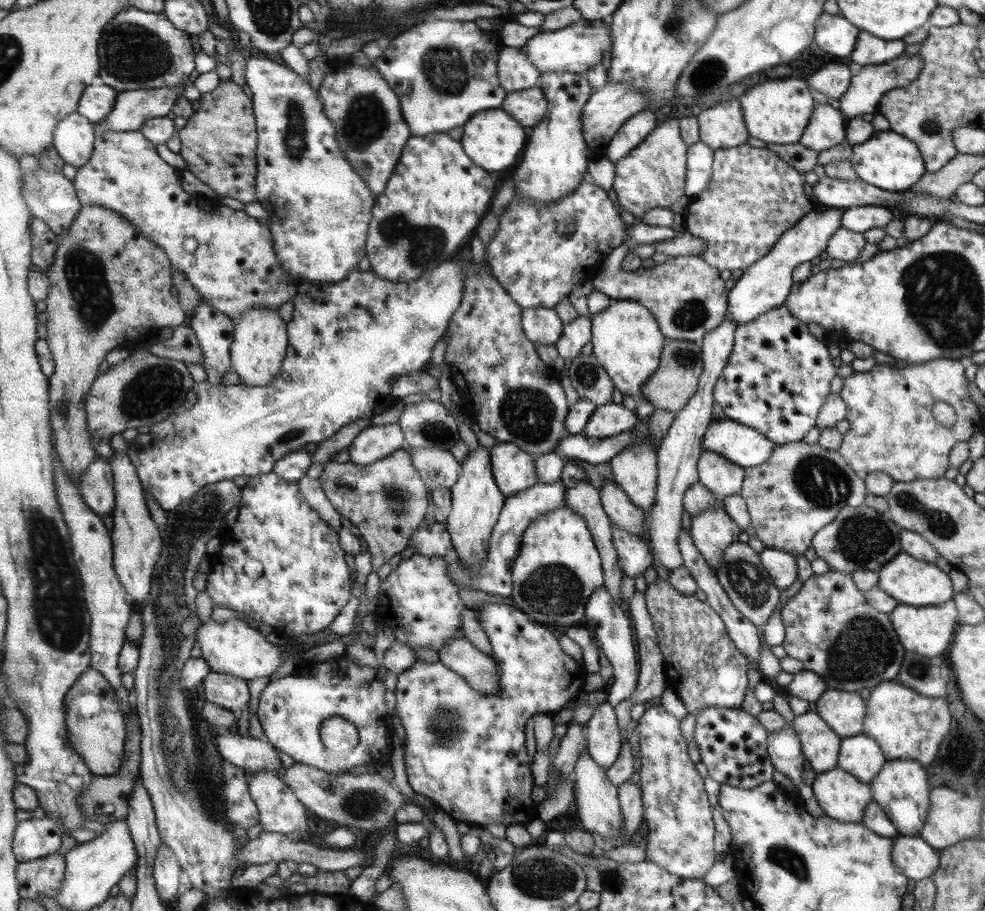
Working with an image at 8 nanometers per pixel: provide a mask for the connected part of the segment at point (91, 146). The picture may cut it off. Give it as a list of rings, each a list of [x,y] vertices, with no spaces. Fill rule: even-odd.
[[[78,112],[69,114],[55,129],[54,146],[63,160],[76,169],[82,168],[95,151],[95,124]]]

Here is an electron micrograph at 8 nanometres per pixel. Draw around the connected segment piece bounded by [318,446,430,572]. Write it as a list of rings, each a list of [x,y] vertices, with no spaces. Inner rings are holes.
[[[407,446],[362,467],[351,461],[328,461],[324,463],[318,480],[327,500],[357,528],[360,537],[367,543],[373,572],[406,548],[412,533],[424,523],[425,514],[429,513],[427,498],[430,490],[411,466]]]

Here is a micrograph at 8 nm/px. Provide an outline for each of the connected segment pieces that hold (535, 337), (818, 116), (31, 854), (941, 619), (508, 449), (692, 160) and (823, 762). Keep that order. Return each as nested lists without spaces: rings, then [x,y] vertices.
[[[552,308],[523,309],[520,326],[529,340],[538,344],[555,344],[561,338],[561,322]]]
[[[815,104],[815,112],[801,134],[799,143],[813,152],[827,150],[845,142],[846,125],[847,121],[839,110],[828,104]]]
[[[47,816],[42,819],[26,819],[17,826],[13,842],[14,853],[20,862],[49,857],[61,848],[63,834],[63,822],[55,822],[55,819]]]
[[[952,600],[941,603],[941,606],[907,606],[898,603],[895,610],[890,612],[893,616],[893,626],[897,626],[897,635],[901,642],[905,642],[905,650],[907,652],[915,652],[915,654],[924,655],[926,658],[931,656],[939,656],[947,650],[949,640],[953,636],[953,628],[955,628],[955,603]]]
[[[497,442],[489,449],[493,481],[505,497],[521,493],[521,490],[537,483],[533,457],[509,442]]]
[[[701,141],[687,147],[685,196],[692,197],[701,193],[712,177],[712,160],[714,151]]]
[[[807,710],[793,716],[790,727],[799,739],[805,760],[816,774],[839,766],[840,741],[843,739],[820,715]]]

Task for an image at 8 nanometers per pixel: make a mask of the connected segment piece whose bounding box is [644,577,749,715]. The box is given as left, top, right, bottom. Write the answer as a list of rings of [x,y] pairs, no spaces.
[[[658,577],[647,585],[644,600],[647,613],[653,621],[653,631],[657,633],[658,648],[663,656],[666,687],[675,692],[677,698],[683,702],[685,710],[695,715],[703,706],[740,708],[745,688],[748,686],[749,663],[746,656],[729,638],[727,627],[720,615],[706,602],[700,602],[693,595],[681,595],[668,581]]]

